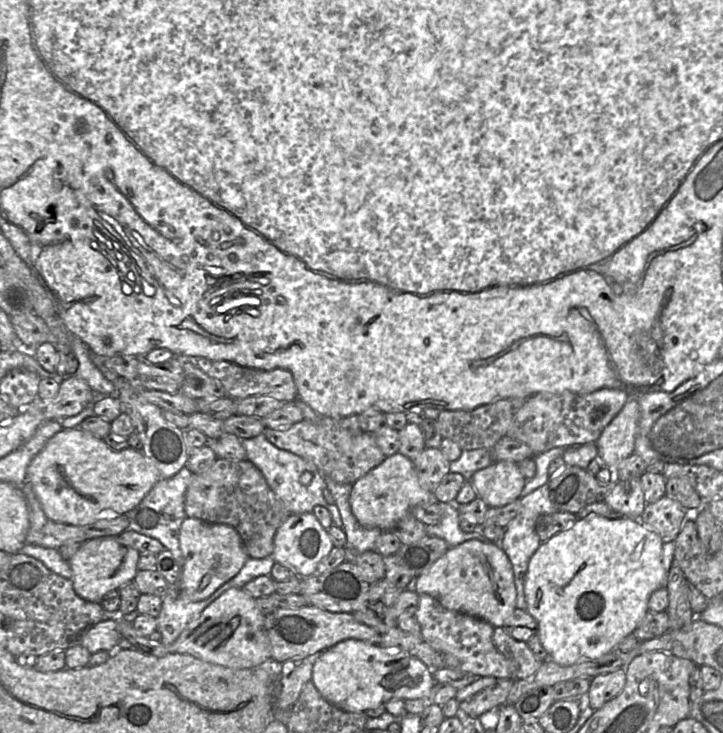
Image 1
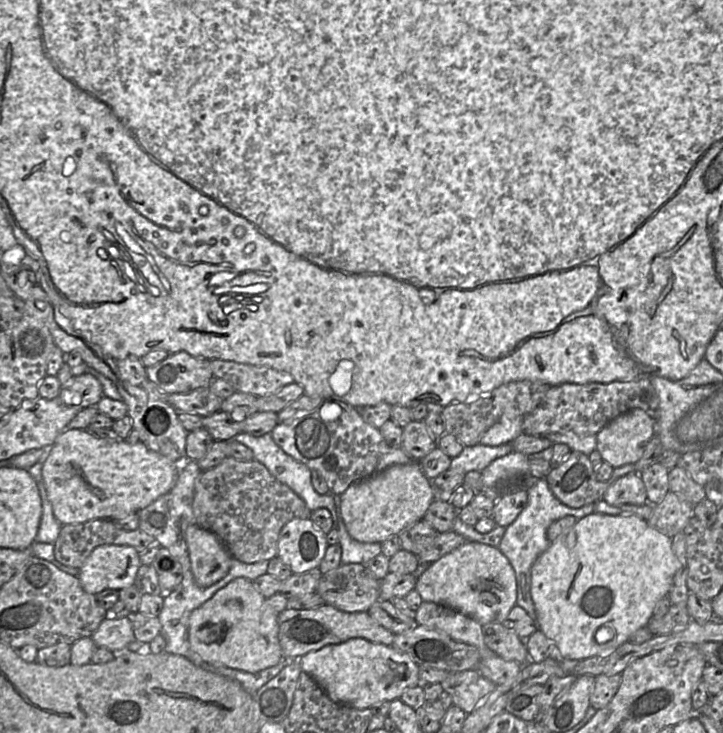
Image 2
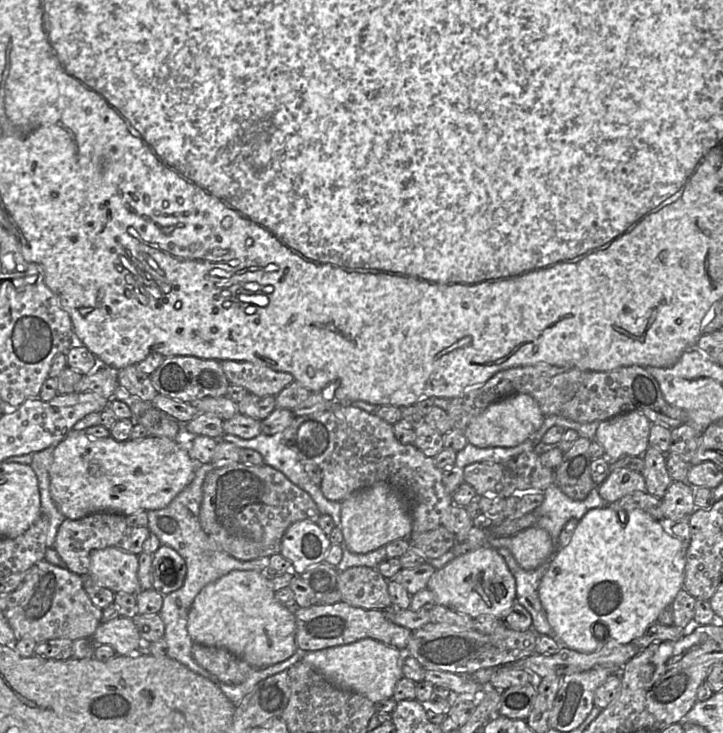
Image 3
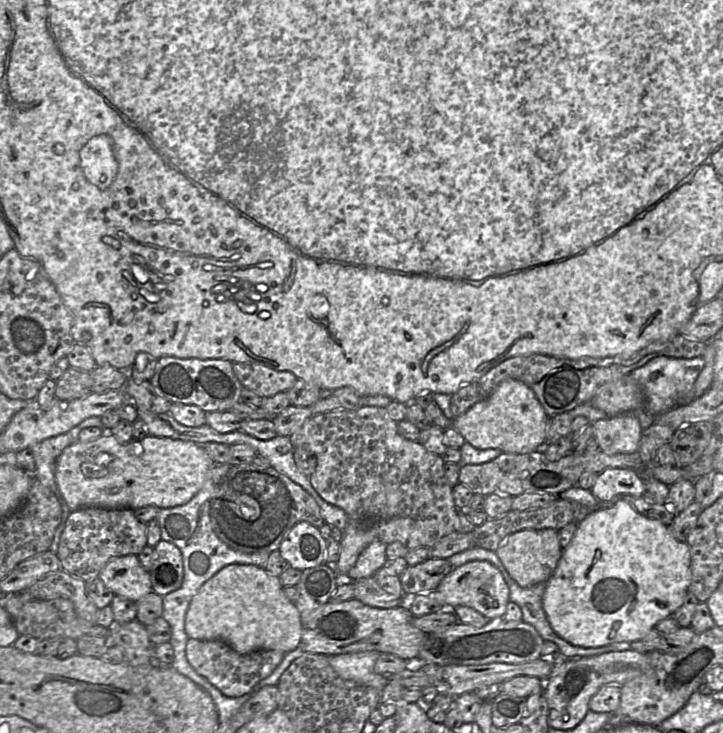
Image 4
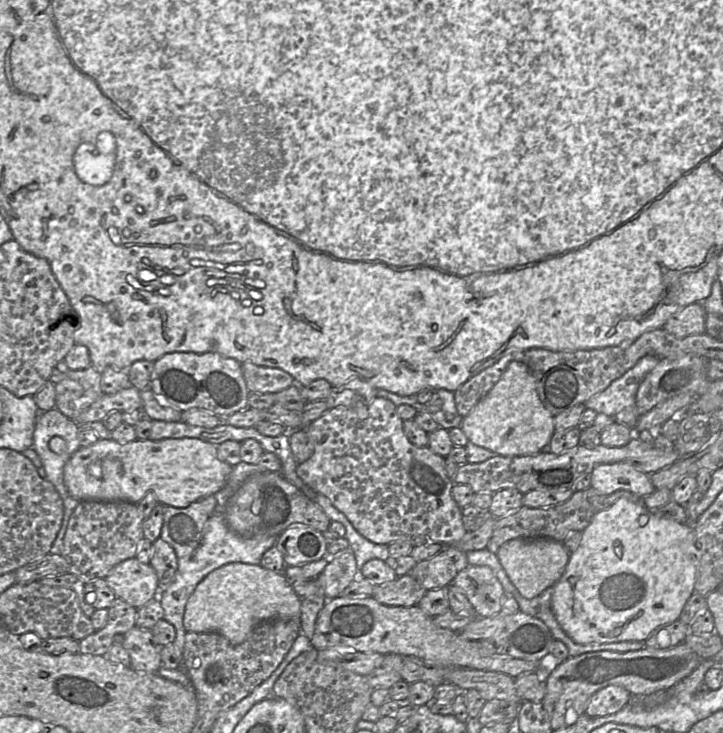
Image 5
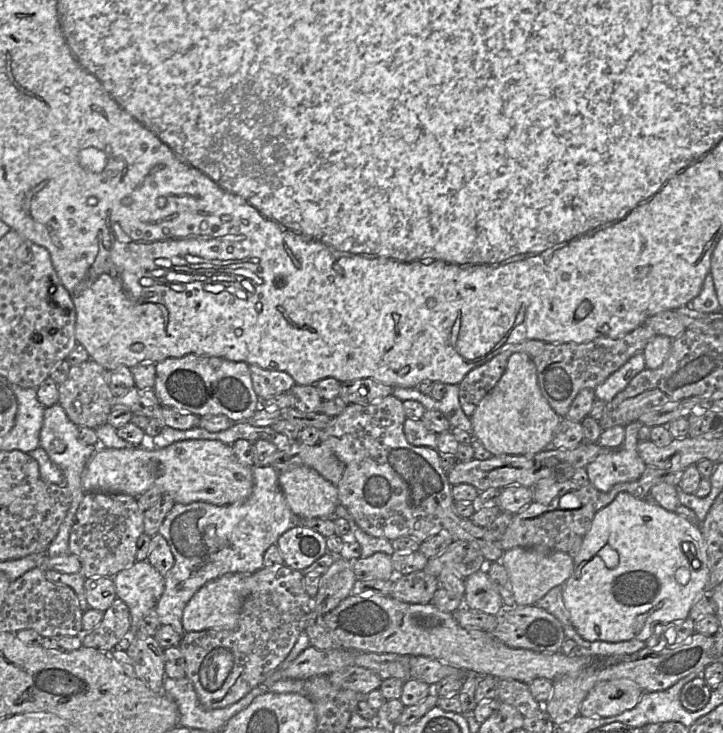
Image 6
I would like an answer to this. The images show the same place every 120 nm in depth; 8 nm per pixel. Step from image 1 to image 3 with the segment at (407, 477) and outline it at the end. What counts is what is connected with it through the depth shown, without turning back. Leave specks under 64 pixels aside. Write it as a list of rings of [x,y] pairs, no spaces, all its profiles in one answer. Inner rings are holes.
[[[377,482],[350,494],[341,501],[340,517],[343,544],[354,554],[366,554],[397,539],[408,539],[412,531],[408,504],[387,482]]]

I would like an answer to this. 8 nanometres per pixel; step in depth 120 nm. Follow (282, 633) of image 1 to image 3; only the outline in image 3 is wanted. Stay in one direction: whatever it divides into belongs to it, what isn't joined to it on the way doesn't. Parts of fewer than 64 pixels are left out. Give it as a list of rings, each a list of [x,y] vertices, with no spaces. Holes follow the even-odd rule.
[[[343,601],[335,604],[317,604],[294,609],[296,618],[296,643],[298,651],[317,651],[333,646],[346,645],[364,638],[371,638],[389,647],[406,652],[412,631],[391,622],[381,610],[366,610]]]

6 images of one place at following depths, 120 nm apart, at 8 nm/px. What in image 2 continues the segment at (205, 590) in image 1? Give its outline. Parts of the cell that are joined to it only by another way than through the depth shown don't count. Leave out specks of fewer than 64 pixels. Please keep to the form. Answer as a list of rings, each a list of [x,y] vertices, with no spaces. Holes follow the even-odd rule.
[[[192,524],[185,531],[185,540],[198,586],[211,586],[226,576],[232,556],[214,533]]]

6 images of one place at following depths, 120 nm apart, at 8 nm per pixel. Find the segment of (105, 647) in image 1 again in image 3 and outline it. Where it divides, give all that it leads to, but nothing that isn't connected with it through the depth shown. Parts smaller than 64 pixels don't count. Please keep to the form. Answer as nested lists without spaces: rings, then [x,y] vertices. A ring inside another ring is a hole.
[[[117,617],[100,623],[93,640],[97,645],[110,645],[117,655],[134,655],[141,645],[141,636],[131,618]]]

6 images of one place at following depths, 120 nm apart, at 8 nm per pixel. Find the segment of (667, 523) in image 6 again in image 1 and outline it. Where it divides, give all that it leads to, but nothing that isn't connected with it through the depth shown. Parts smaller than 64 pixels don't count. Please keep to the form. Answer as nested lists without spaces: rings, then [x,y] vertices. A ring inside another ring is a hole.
[[[591,513],[542,542],[529,560],[524,595],[527,612],[537,621],[536,634],[548,658],[568,666],[597,659],[612,651],[642,622],[649,611],[650,595],[666,587],[667,575],[661,537],[638,519],[608,519]]]

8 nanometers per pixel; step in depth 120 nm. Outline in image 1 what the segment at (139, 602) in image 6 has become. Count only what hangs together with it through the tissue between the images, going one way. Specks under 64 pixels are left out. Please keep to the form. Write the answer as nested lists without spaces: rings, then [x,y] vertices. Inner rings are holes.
[[[101,536],[84,541],[69,559],[72,584],[75,593],[90,602],[101,603],[103,597],[112,590],[119,590],[127,582],[133,581],[140,553],[125,544],[118,536]]]

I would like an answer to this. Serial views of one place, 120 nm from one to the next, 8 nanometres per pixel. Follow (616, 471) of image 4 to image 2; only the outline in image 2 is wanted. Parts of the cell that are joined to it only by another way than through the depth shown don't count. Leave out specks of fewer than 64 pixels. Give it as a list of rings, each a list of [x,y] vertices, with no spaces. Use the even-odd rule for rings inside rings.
[[[633,472],[619,477],[605,491],[602,500],[613,506],[646,503],[646,488],[640,474]]]

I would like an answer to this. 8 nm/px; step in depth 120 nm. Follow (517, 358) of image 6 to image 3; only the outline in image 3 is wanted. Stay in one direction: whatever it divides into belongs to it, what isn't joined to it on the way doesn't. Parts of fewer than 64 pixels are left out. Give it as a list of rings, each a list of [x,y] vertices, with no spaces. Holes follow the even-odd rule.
[[[519,393],[489,405],[464,430],[468,443],[479,447],[515,447],[530,438],[542,425],[545,416],[537,401],[530,395]]]

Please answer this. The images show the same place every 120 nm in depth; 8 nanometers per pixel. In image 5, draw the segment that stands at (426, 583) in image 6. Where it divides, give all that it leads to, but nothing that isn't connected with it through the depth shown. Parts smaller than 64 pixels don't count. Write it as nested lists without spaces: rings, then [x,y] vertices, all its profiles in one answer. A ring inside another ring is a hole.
[[[410,574],[397,577],[394,581],[375,585],[372,597],[387,606],[416,606],[425,595],[426,589]]]

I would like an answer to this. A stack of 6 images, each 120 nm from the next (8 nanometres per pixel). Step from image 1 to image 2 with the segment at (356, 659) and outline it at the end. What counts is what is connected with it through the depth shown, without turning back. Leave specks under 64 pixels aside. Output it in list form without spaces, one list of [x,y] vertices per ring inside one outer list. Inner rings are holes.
[[[352,638],[339,644],[326,645],[308,652],[298,660],[303,671],[308,673],[336,703],[357,709],[372,708],[377,703],[400,699],[405,689],[419,685],[419,665],[409,654],[381,643],[374,643],[364,638]]]

